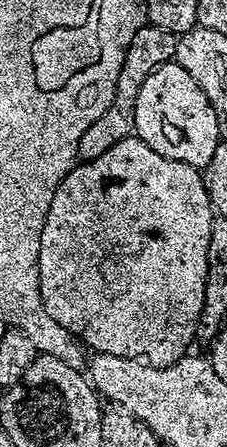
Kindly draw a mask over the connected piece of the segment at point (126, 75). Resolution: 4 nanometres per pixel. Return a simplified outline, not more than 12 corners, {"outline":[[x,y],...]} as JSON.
{"outline":[[147,23],[130,39],[112,106],[78,142],[80,161],[133,136],[142,83],[175,58],[177,34]]}

